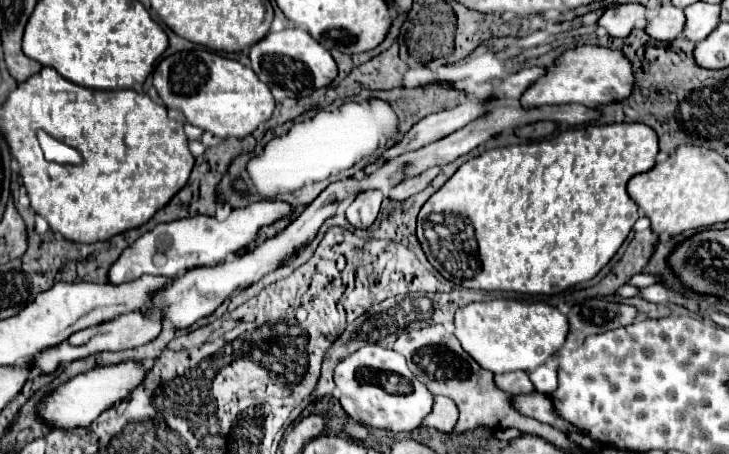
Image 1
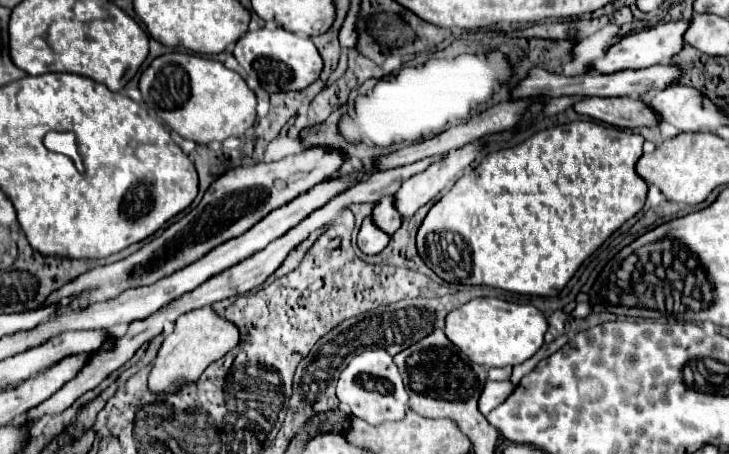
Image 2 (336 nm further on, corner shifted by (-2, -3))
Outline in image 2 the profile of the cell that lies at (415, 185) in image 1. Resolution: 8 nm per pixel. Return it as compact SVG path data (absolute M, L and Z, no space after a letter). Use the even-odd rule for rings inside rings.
M383 197L371 211L373 223L385 231L387 235L393 235L401 225L401 215L393 207L393 197Z

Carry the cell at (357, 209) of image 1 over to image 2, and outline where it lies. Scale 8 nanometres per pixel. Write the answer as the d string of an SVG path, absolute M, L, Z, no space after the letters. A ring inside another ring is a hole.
M367 217L361 225L361 231L357 235L357 245L365 255L377 255L381 253L389 243L389 235L385 235L381 229L377 229L371 221L371 217Z

